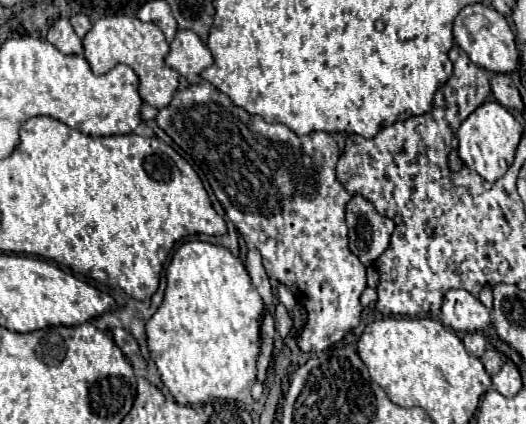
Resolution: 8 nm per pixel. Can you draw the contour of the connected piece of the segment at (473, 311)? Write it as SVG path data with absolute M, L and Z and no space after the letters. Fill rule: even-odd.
M449 290L443 298L441 322L455 332L477 332L491 322L491 314L467 290Z

